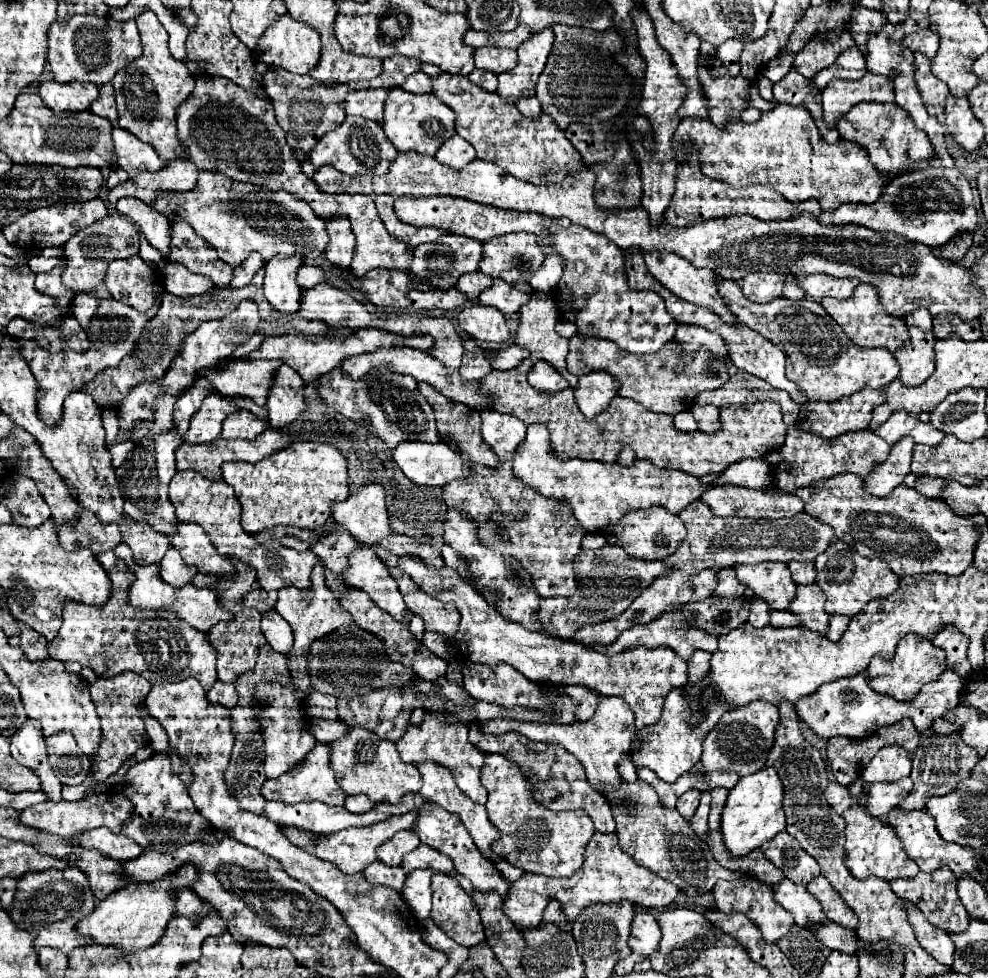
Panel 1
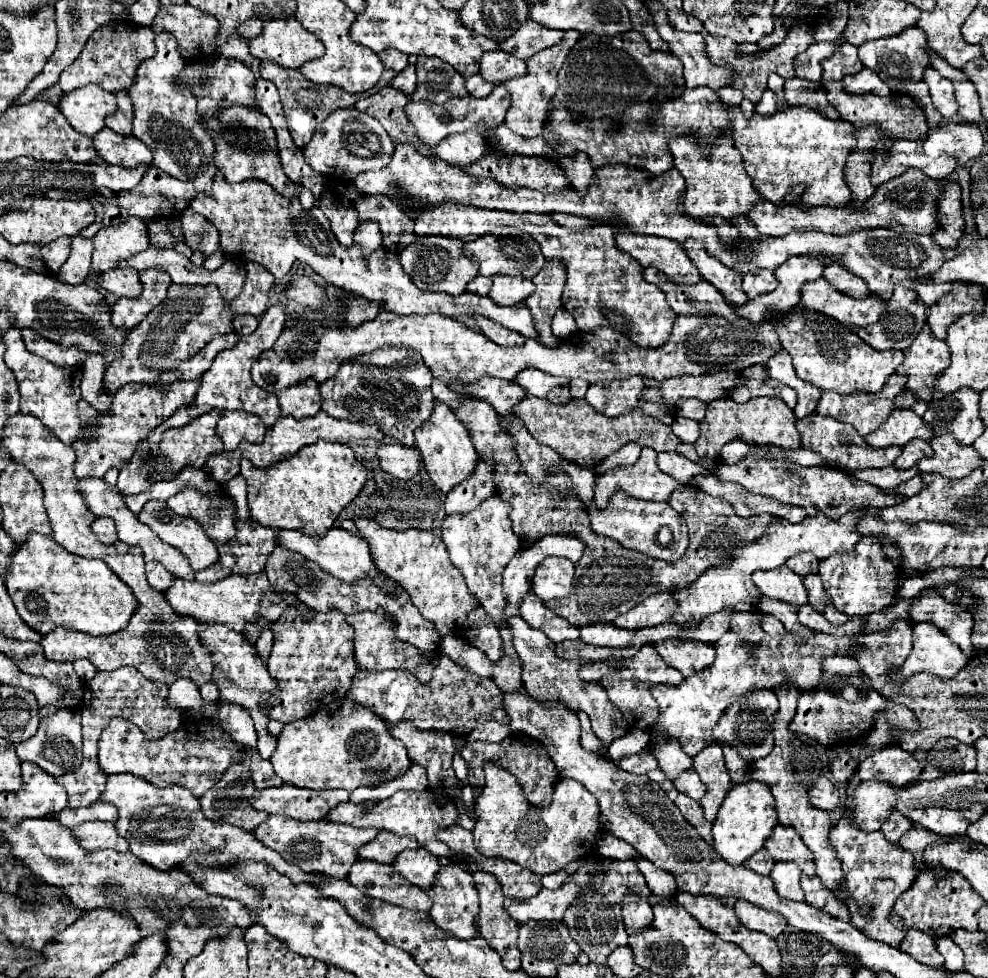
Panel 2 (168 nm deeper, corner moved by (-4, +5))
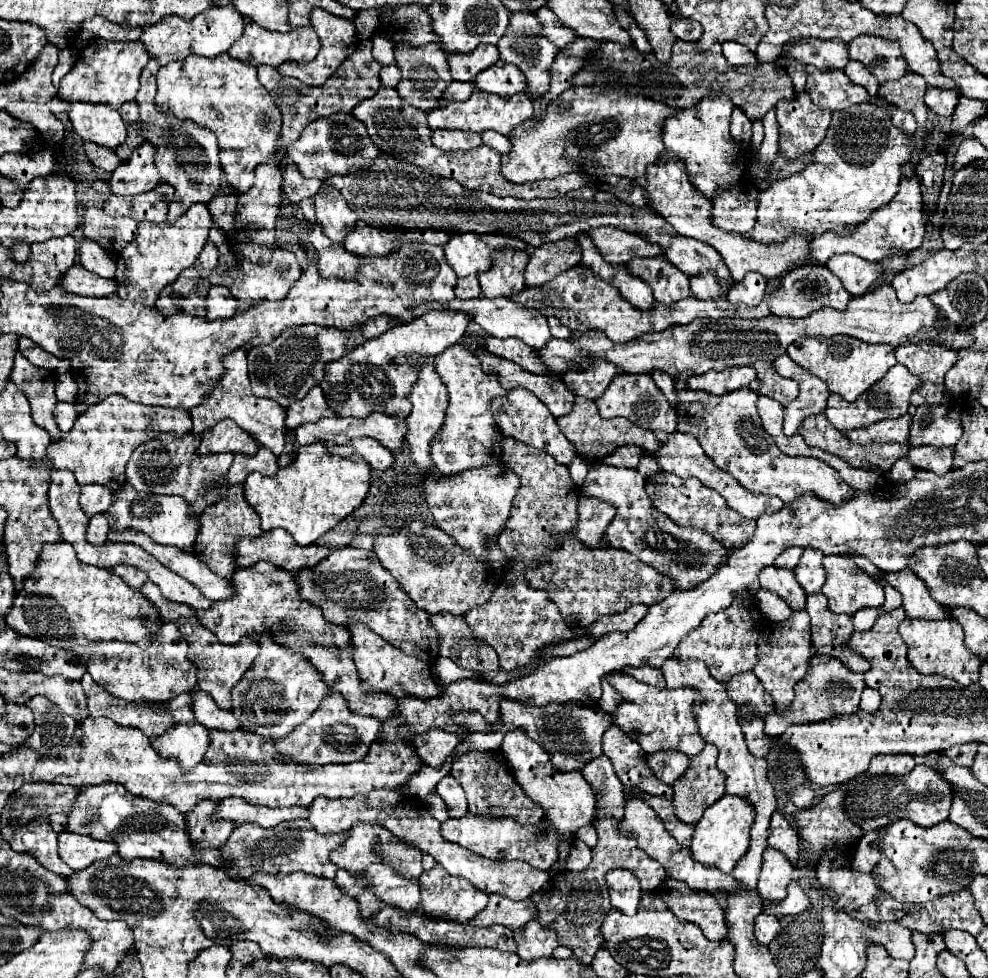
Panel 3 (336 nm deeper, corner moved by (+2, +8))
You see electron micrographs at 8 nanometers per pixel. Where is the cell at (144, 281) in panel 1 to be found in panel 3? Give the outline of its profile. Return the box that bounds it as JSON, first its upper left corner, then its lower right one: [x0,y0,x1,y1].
[61,264,117,296]

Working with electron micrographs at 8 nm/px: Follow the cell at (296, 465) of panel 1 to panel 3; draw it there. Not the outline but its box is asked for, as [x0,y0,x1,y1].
[243,442,369,546]

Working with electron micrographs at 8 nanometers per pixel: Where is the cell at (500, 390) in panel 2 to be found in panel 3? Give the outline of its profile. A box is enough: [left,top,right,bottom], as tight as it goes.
[491,388,577,466]

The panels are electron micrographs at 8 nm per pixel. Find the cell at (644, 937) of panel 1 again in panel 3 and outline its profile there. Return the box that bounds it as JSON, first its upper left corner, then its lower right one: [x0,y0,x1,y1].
[605,870,641,916]

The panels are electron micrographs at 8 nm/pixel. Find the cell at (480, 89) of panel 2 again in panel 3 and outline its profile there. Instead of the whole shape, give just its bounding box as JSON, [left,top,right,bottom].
[439,82,475,106]

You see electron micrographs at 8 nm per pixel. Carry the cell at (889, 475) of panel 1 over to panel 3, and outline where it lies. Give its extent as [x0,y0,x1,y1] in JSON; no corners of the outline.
[907,446,953,474]

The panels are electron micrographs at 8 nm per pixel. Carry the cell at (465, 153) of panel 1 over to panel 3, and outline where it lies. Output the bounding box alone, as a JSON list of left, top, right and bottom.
[431,130,481,152]

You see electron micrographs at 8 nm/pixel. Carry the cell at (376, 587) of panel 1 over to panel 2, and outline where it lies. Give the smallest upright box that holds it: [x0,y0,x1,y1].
[275,529,383,583]

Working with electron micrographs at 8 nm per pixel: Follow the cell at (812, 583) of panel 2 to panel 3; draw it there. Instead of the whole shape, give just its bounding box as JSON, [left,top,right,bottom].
[795,548,825,594]

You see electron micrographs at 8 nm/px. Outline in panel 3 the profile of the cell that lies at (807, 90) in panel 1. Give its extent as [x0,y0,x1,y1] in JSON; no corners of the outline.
[777,92,831,158]

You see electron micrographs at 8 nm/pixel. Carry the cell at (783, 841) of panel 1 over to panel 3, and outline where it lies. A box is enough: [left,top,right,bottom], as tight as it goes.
[767,812,799,866]

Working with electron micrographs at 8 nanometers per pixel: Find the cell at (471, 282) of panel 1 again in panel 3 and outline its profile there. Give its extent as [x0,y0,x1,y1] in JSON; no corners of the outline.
[455,276,481,300]

